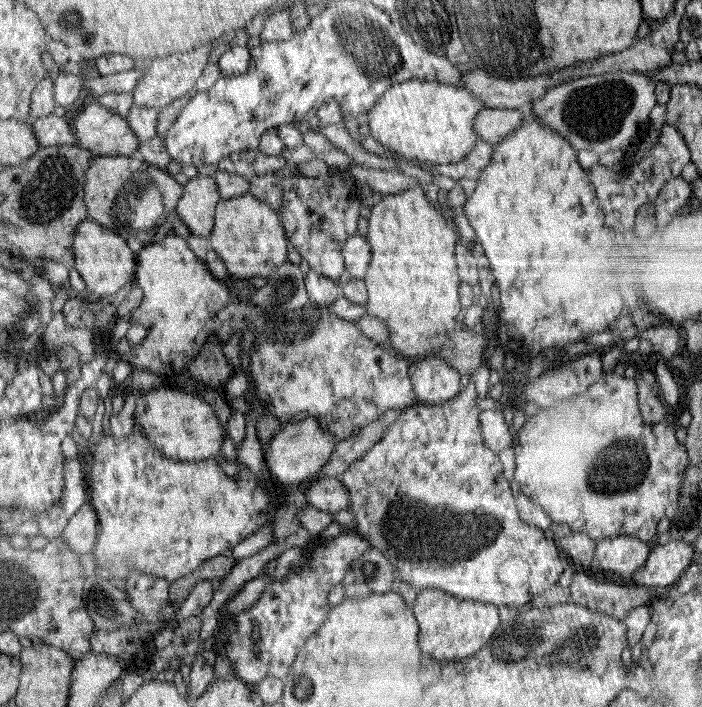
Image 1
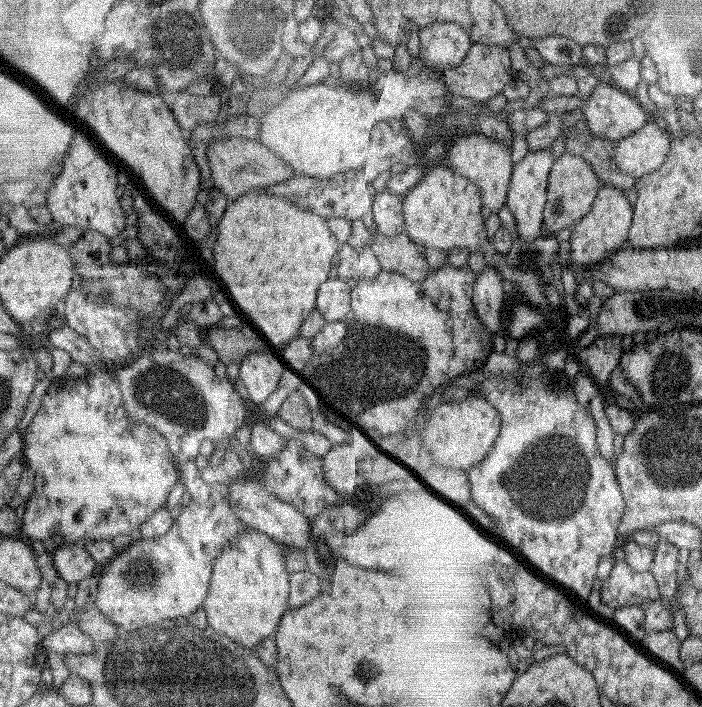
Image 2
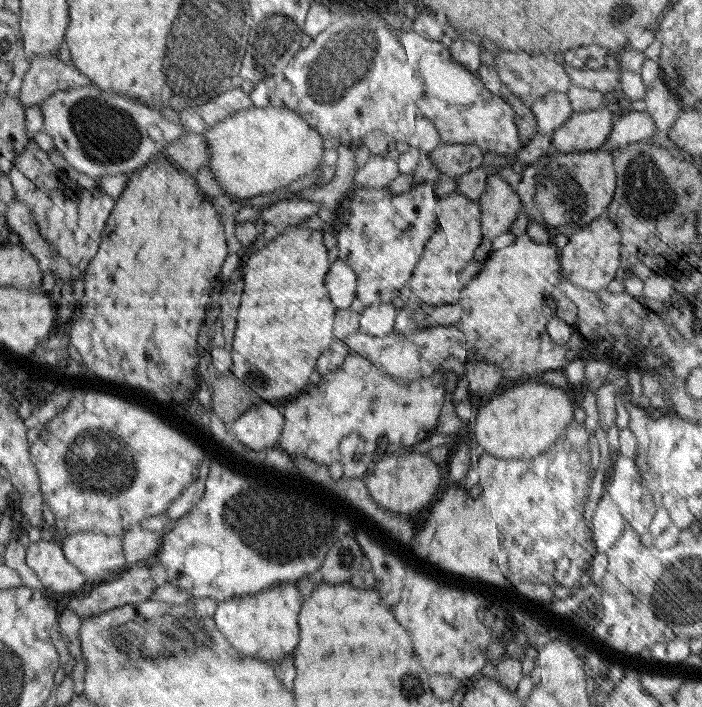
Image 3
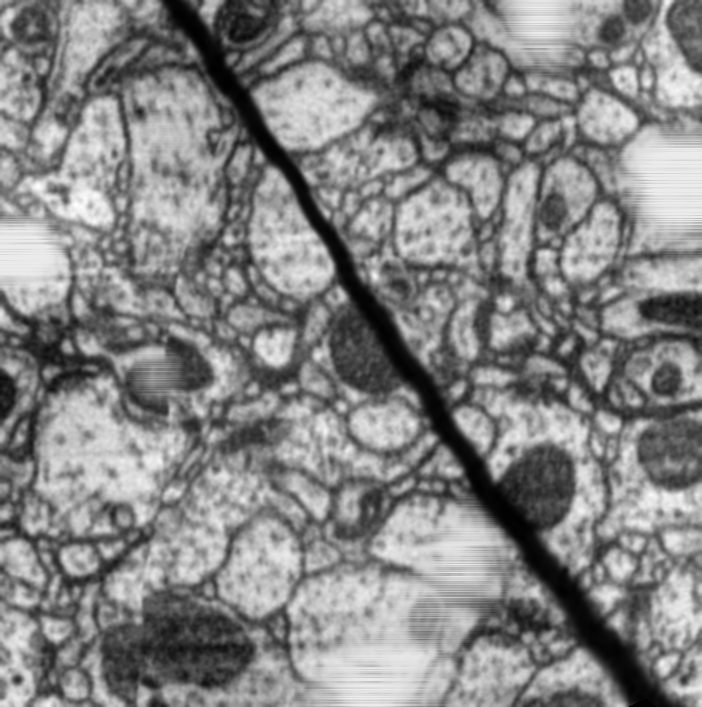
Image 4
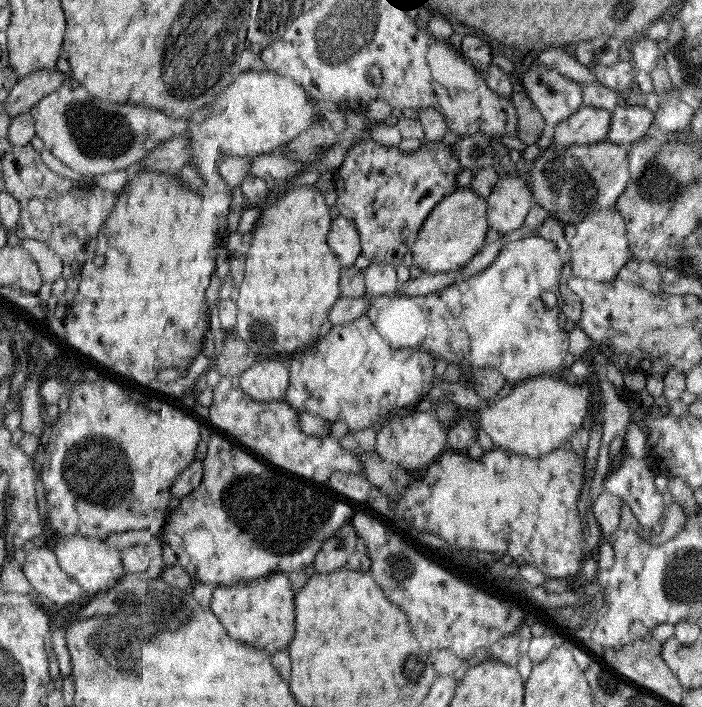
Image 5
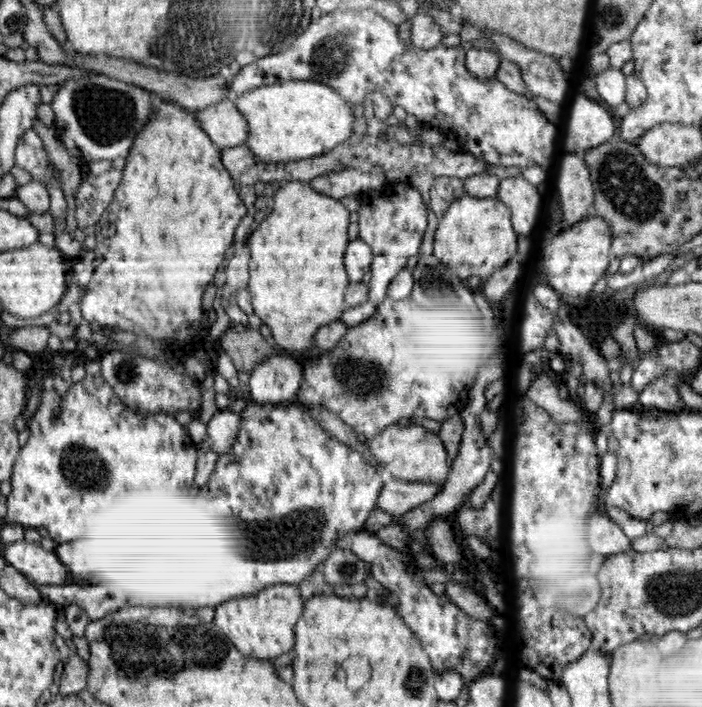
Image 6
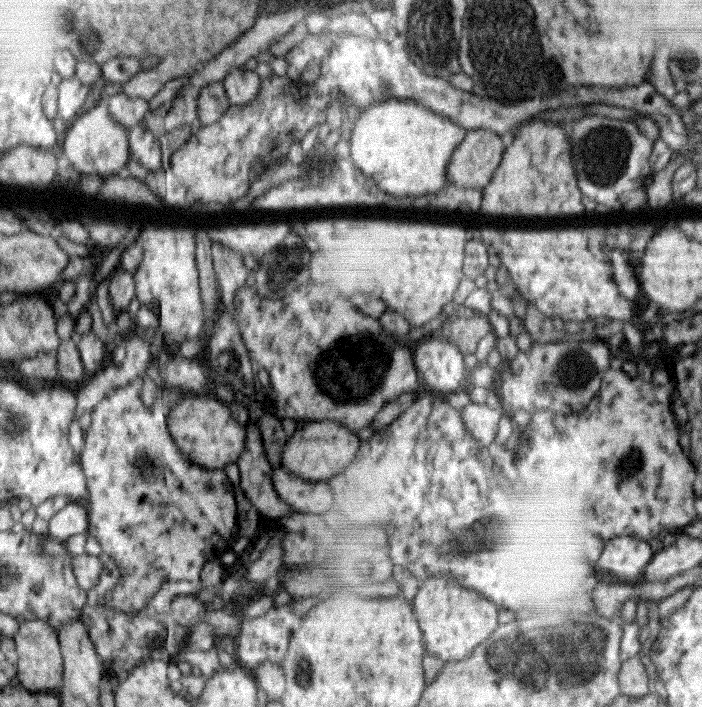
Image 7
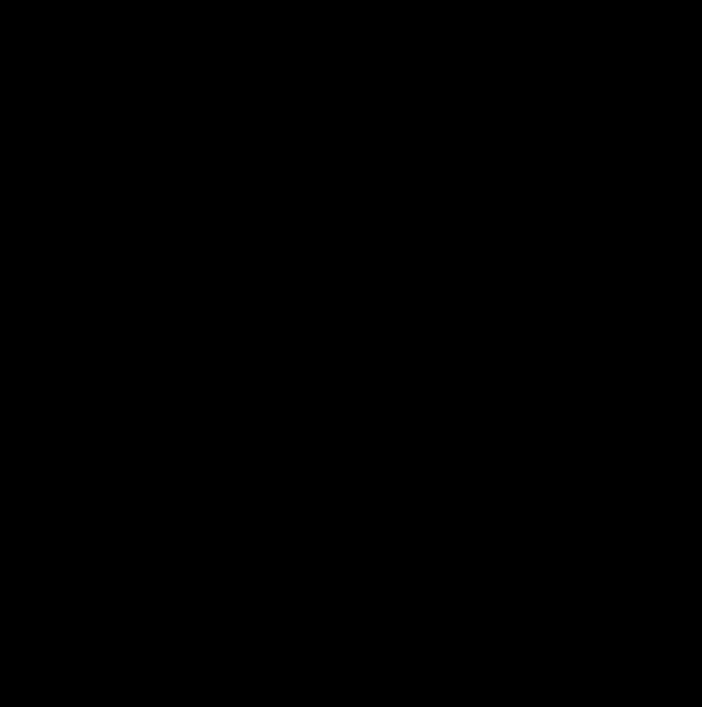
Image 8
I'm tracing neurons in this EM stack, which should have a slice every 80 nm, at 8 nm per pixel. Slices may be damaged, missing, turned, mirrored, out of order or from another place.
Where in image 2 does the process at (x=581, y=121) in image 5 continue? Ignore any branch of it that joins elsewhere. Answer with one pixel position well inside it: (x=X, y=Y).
(x=612, y=114)

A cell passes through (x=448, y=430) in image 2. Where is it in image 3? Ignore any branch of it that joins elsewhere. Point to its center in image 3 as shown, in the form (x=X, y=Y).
(x=523, y=422)

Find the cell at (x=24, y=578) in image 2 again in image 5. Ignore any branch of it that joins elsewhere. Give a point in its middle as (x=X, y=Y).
(x=41, y=566)

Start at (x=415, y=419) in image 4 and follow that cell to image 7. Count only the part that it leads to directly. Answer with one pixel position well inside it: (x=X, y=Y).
(x=316, y=453)

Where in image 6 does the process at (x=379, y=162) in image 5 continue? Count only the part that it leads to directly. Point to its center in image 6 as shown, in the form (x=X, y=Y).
(x=392, y=218)

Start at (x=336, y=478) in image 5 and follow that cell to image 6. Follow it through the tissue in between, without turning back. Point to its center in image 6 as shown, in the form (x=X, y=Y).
(x=397, y=498)

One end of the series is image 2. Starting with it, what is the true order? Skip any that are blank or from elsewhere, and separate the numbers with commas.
2, 4, 7, 6, 1, 3, 5

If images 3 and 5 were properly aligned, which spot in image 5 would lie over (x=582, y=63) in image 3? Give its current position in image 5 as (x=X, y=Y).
(x=588, y=56)

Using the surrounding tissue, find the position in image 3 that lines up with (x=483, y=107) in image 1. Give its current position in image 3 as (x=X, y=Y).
(x=216, y=132)

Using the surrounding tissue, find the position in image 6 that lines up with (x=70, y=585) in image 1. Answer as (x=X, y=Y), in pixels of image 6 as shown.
(x=606, y=582)

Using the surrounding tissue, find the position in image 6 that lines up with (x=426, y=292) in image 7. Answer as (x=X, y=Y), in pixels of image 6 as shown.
(x=286, y=308)

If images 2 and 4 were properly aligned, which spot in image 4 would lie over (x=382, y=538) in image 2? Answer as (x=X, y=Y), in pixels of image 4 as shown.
(x=392, y=537)

